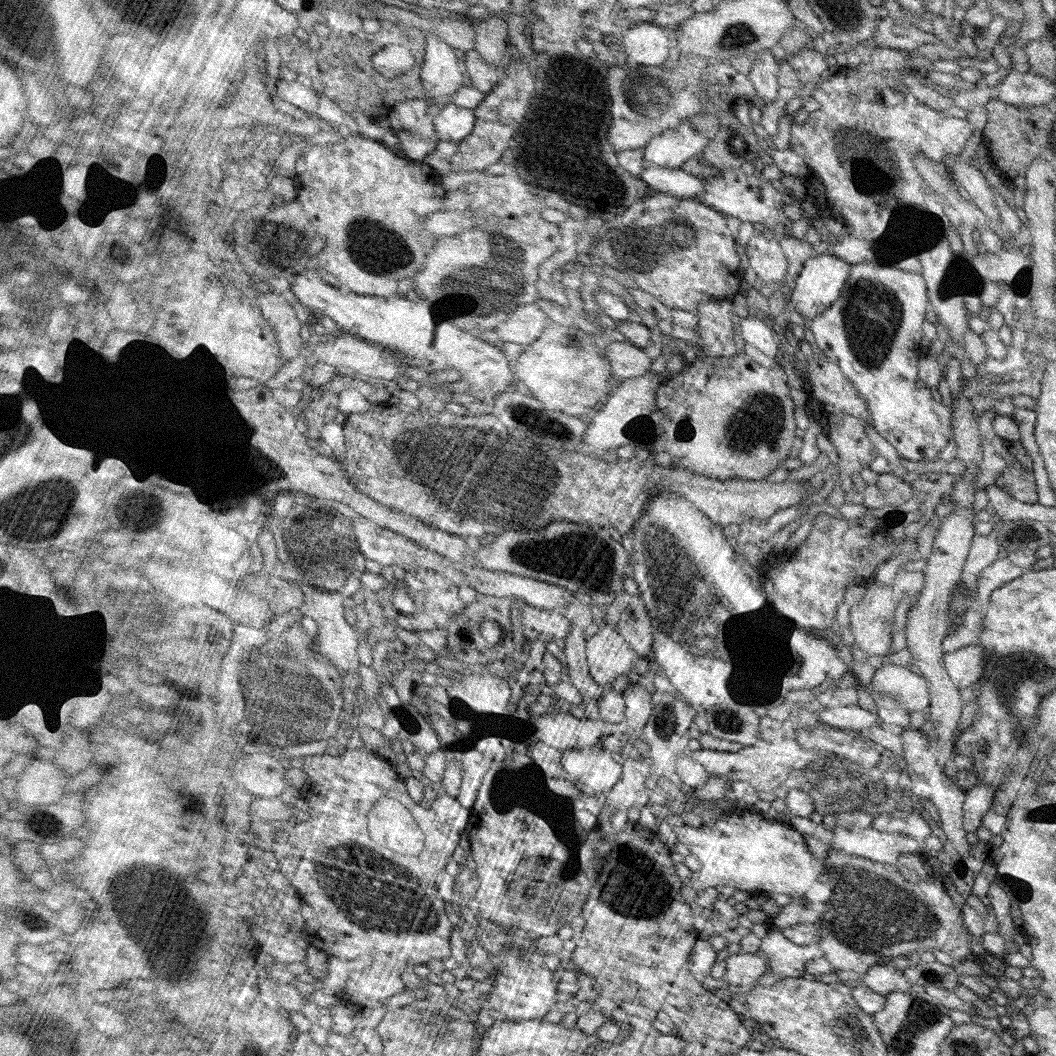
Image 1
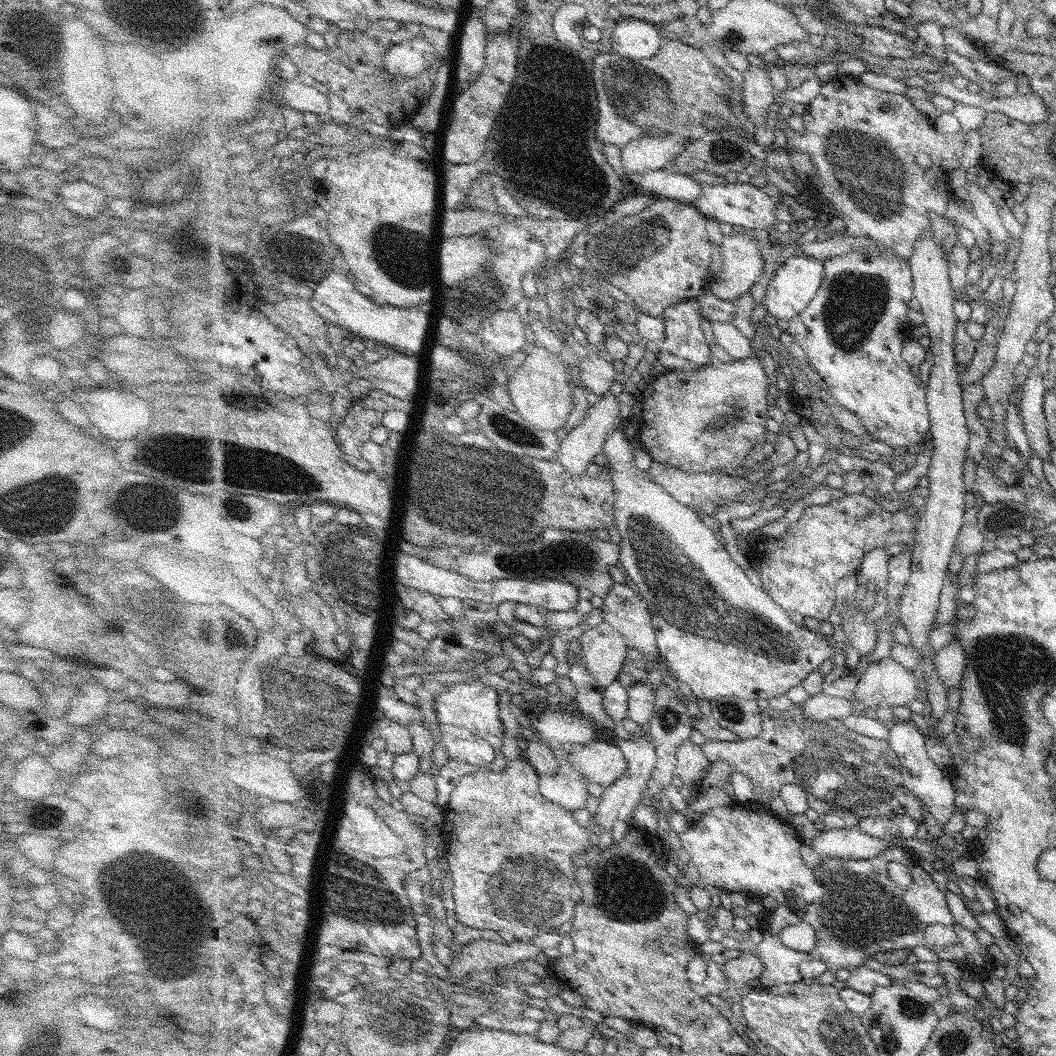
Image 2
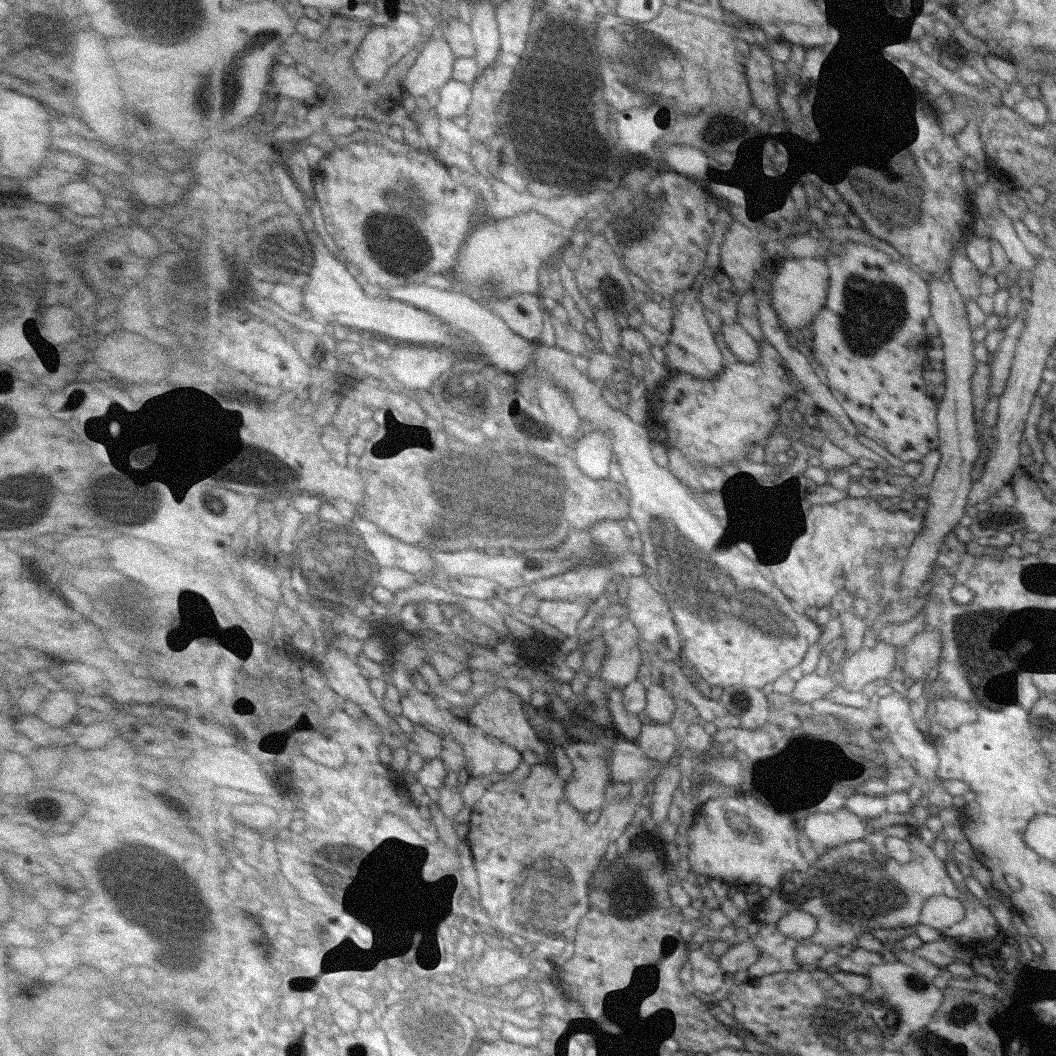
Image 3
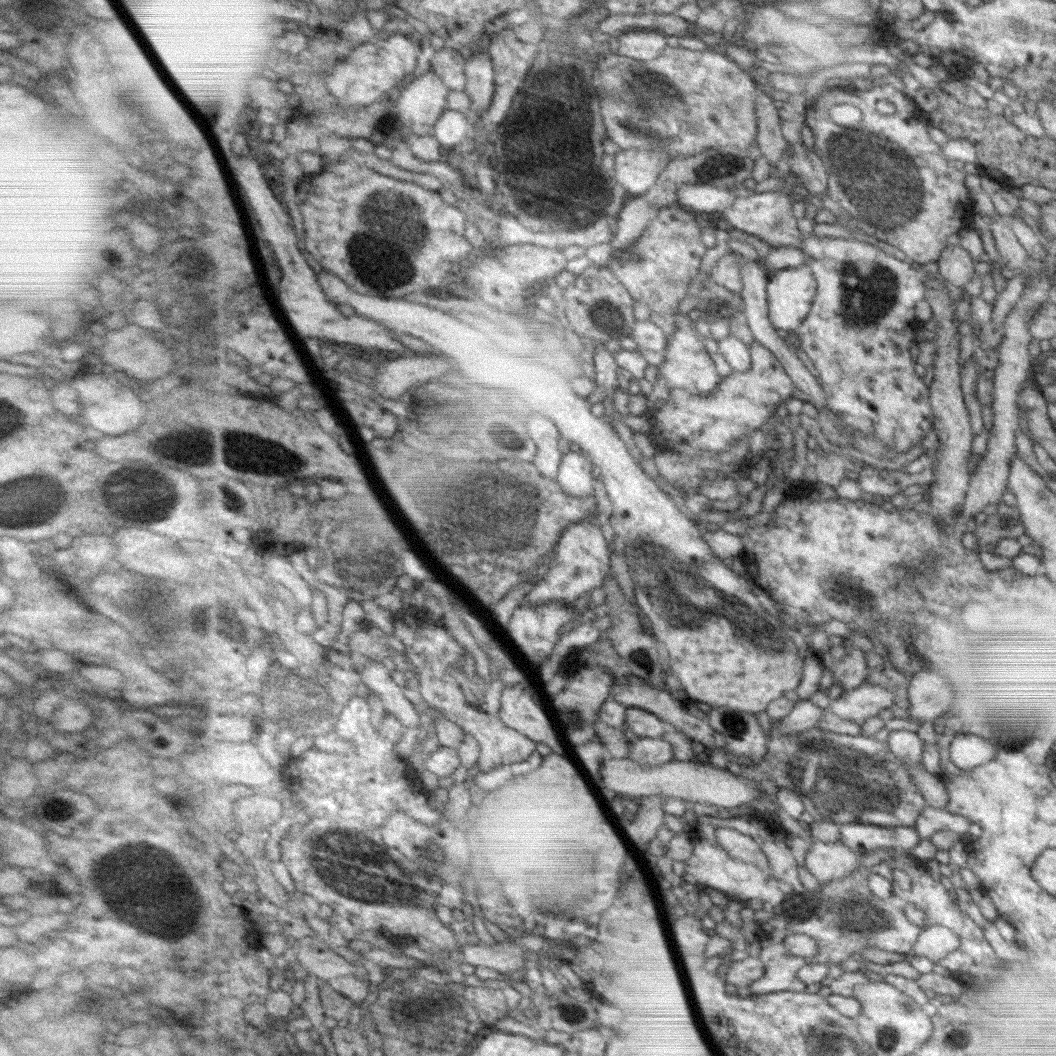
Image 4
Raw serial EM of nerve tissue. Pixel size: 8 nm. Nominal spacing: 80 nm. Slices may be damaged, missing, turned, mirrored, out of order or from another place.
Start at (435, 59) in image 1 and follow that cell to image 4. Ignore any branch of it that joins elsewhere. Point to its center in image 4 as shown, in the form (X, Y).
(425, 101)

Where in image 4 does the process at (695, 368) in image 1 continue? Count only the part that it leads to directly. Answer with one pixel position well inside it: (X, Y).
(693, 426)

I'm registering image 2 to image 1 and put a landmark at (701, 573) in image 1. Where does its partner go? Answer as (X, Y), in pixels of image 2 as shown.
(691, 562)

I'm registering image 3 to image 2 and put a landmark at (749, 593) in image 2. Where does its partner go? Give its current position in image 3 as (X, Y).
(758, 583)

